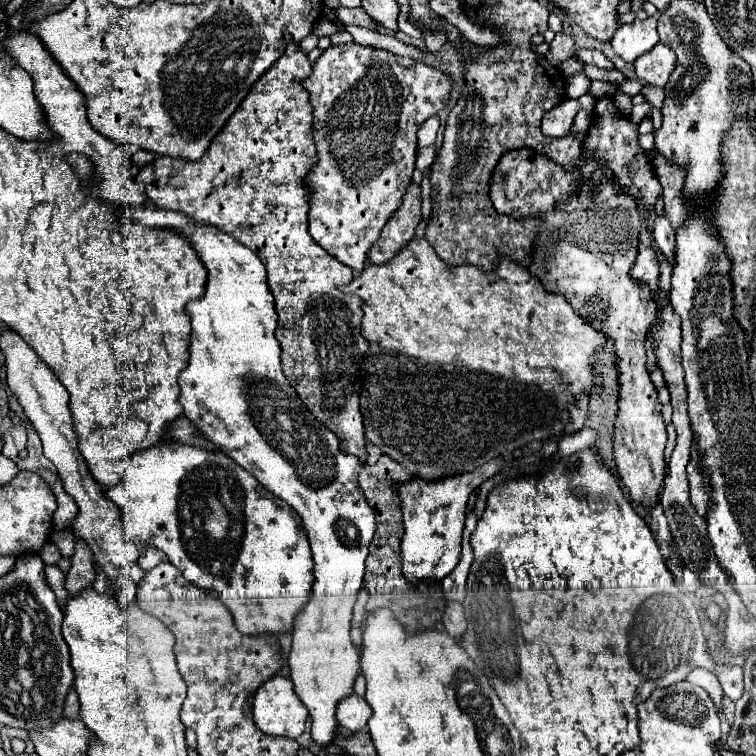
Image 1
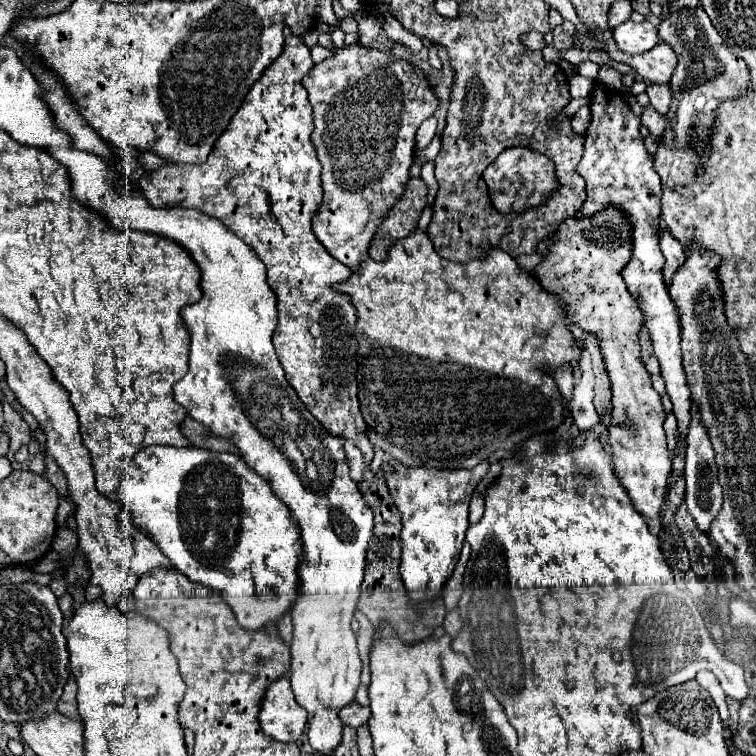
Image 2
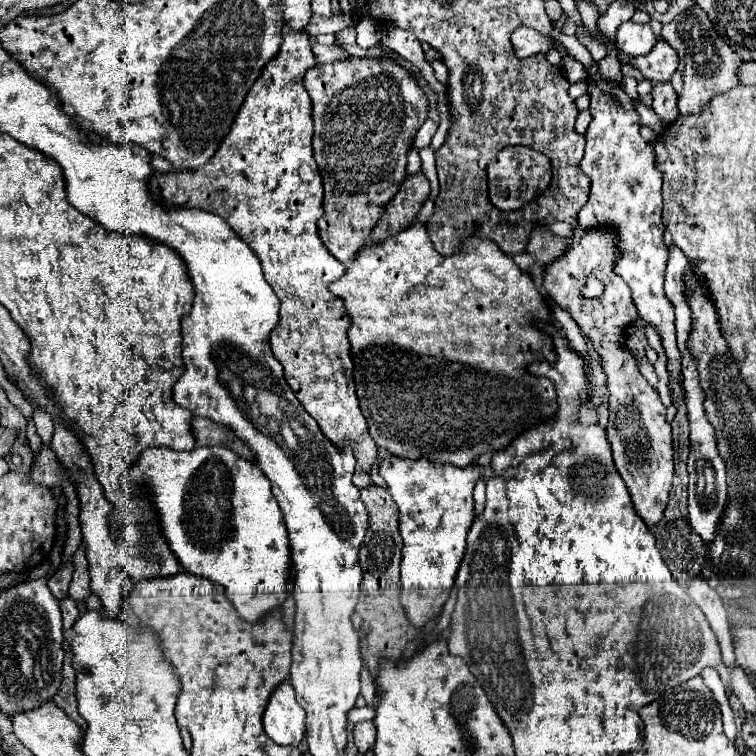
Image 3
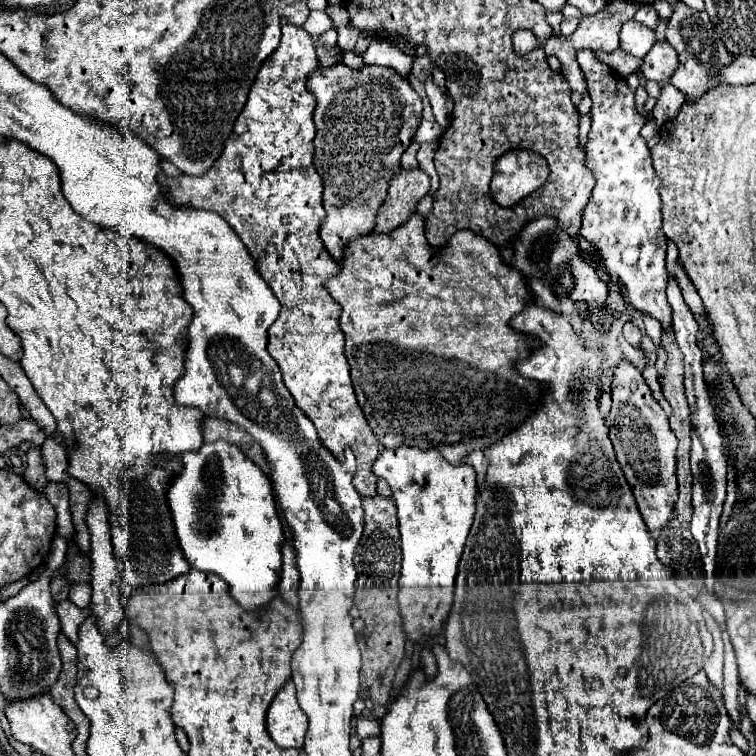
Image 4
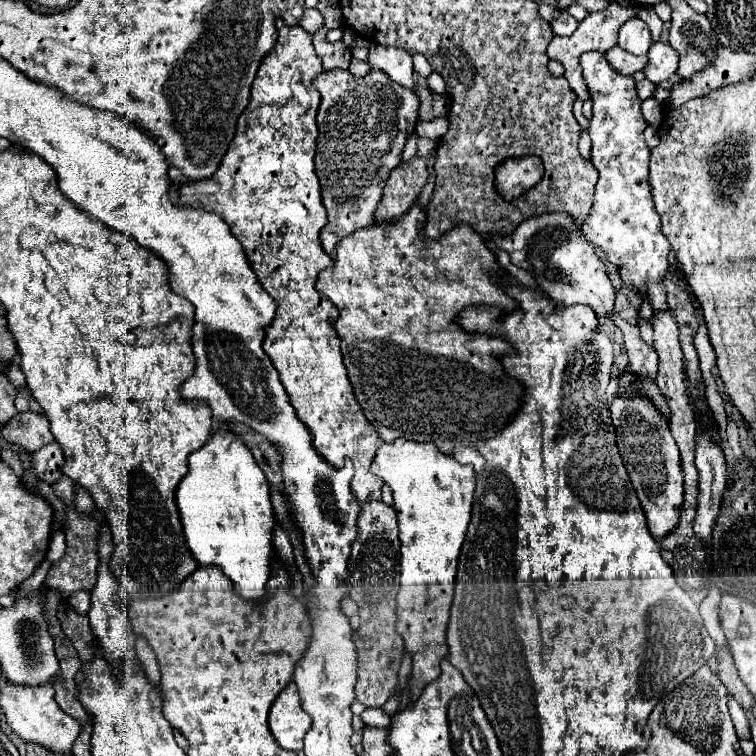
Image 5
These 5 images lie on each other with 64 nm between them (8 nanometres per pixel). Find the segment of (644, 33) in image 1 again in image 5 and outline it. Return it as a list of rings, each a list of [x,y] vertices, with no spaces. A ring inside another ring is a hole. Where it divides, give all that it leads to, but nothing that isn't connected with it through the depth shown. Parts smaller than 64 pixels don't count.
[[[638,16],[630,18],[618,32],[618,46],[636,56],[646,54],[648,48],[652,46],[652,36],[646,22],[640,20]]]

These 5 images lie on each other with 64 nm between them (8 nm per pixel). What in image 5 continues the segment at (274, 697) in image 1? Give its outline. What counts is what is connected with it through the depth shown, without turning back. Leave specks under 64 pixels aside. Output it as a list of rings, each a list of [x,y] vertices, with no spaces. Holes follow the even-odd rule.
[[[290,682],[276,702],[270,708],[270,718],[268,718],[270,730],[276,738],[276,742],[292,752],[302,750],[302,740],[312,724],[310,716],[302,710],[300,696],[296,692],[296,684]]]

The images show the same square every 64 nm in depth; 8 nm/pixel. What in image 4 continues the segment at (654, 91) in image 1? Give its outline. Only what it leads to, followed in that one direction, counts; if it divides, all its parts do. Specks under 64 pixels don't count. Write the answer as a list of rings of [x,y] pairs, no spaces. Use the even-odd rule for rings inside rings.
[[[666,84],[662,88],[662,94],[654,106],[654,120],[658,126],[662,126],[664,122],[668,122],[670,118],[674,118],[678,114],[678,108],[686,102],[686,94],[682,94],[678,88],[674,88],[672,84]]]

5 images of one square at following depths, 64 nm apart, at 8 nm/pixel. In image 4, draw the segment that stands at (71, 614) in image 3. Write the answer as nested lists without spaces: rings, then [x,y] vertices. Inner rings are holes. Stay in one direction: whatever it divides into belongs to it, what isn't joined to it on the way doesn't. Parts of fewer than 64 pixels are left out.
[[[64,600],[56,606],[58,618],[60,618],[60,624],[62,624],[62,632],[68,636],[70,642],[78,642],[78,628],[80,628],[80,622],[84,622],[84,618],[90,616],[89,609],[80,609],[70,600]]]

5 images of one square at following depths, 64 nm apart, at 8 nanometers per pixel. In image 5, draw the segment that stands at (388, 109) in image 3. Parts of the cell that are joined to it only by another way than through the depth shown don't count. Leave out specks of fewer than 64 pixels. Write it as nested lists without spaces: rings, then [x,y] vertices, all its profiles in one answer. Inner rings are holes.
[[[328,70],[314,80],[314,86],[322,96],[316,118],[320,130],[316,176],[328,212],[328,224],[322,228],[320,240],[324,250],[334,256],[340,238],[372,224],[382,188],[390,172],[402,162],[406,138],[416,128],[418,96],[392,82],[382,70],[372,70],[364,78],[352,76],[348,70]]]

